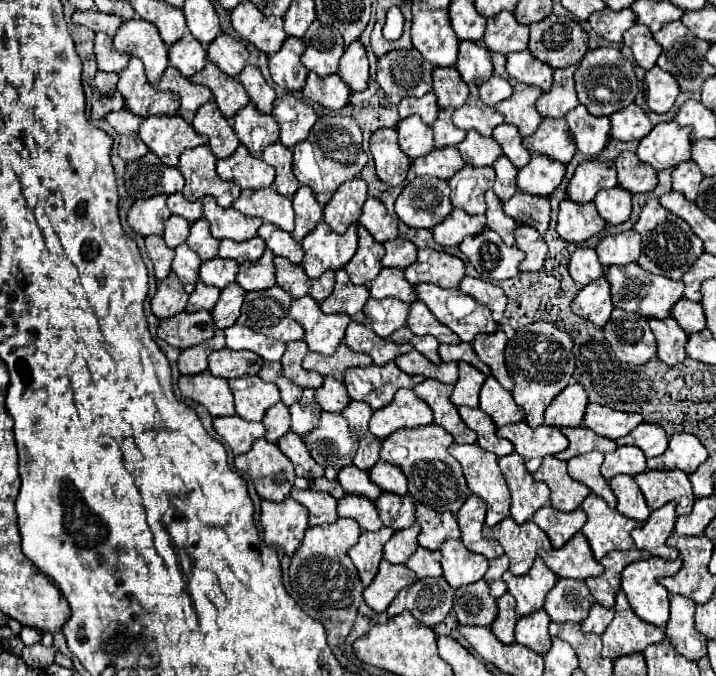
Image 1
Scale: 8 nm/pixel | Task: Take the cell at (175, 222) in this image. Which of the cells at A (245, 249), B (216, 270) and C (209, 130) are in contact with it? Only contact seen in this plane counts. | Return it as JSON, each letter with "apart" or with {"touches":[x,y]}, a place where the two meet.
{"A":"apart","B":"apart","C":"apart"}

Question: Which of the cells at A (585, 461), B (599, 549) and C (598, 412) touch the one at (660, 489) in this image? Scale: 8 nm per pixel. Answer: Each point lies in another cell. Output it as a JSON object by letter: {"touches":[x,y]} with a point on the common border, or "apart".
{"A":"apart","B":"apart","C":"apart"}

